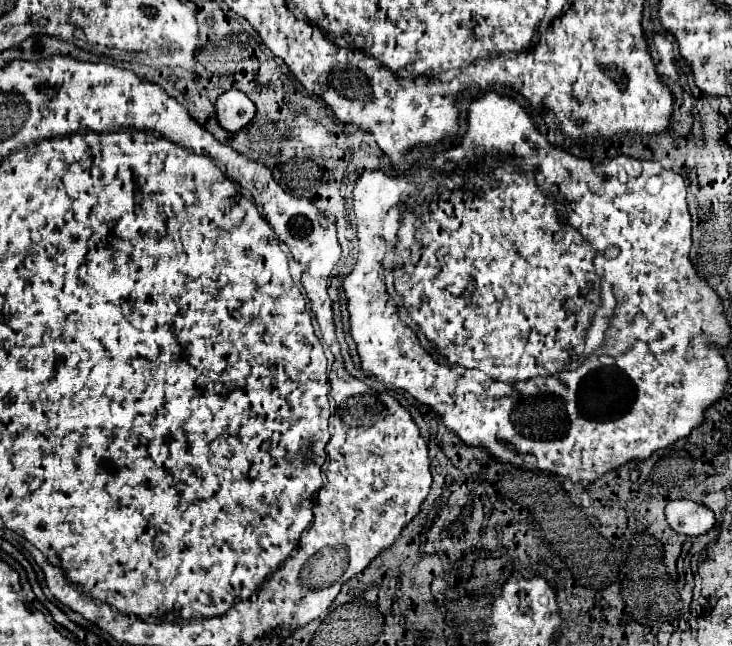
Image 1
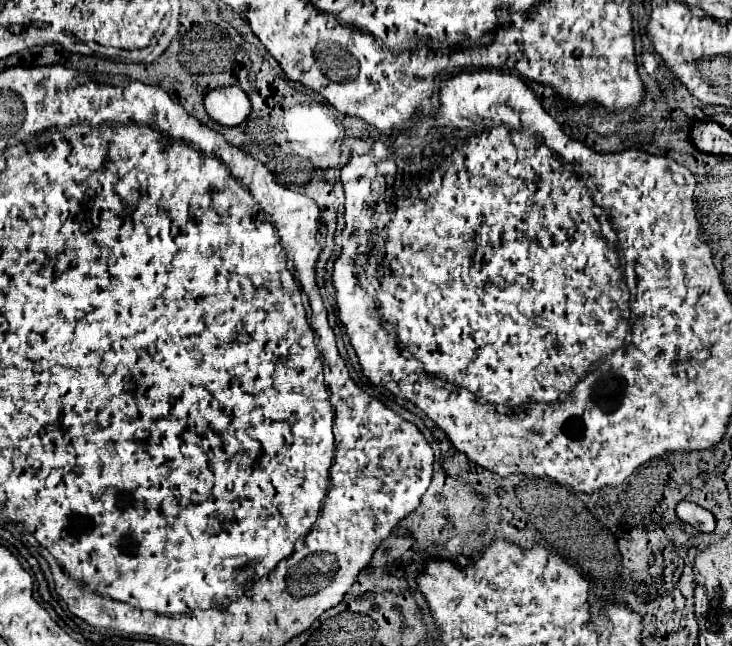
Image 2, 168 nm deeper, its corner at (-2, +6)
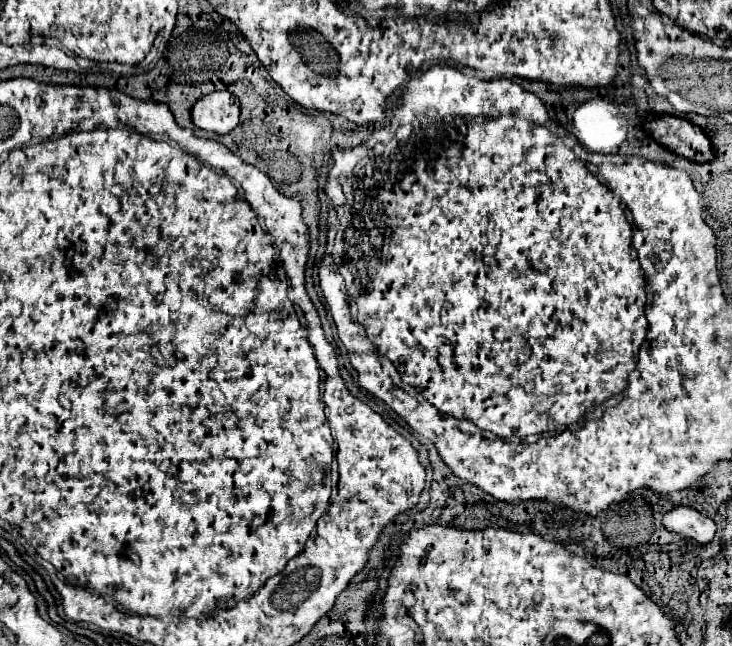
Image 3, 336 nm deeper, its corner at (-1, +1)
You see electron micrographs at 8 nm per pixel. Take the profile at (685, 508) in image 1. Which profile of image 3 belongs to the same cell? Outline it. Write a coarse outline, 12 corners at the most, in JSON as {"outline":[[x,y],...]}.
{"outline":[[677,507],[663,517],[675,533],[709,543],[715,523],[693,507]]}

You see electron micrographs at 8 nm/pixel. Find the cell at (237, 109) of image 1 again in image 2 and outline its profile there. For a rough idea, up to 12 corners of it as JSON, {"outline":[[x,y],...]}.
{"outline":[[236,86],[214,88],[204,108],[232,128],[248,118],[250,100]]}

